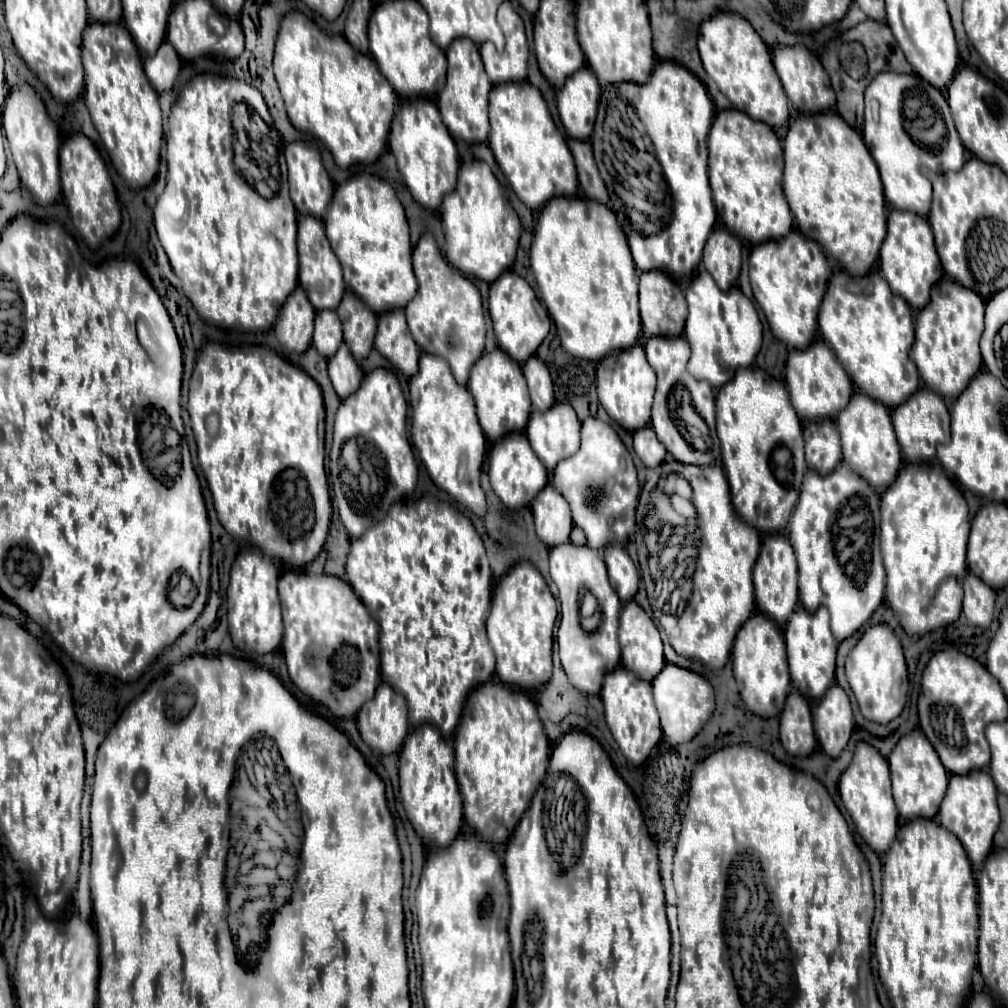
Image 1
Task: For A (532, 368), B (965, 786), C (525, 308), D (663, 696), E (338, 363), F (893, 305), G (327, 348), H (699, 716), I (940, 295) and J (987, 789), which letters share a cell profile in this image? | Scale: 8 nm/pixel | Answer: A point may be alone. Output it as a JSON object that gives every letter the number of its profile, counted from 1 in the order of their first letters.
{"A":1,"B":2,"C":3,"D":4,"E":5,"F":6,"G":7,"H":4,"I":8,"J":2}

